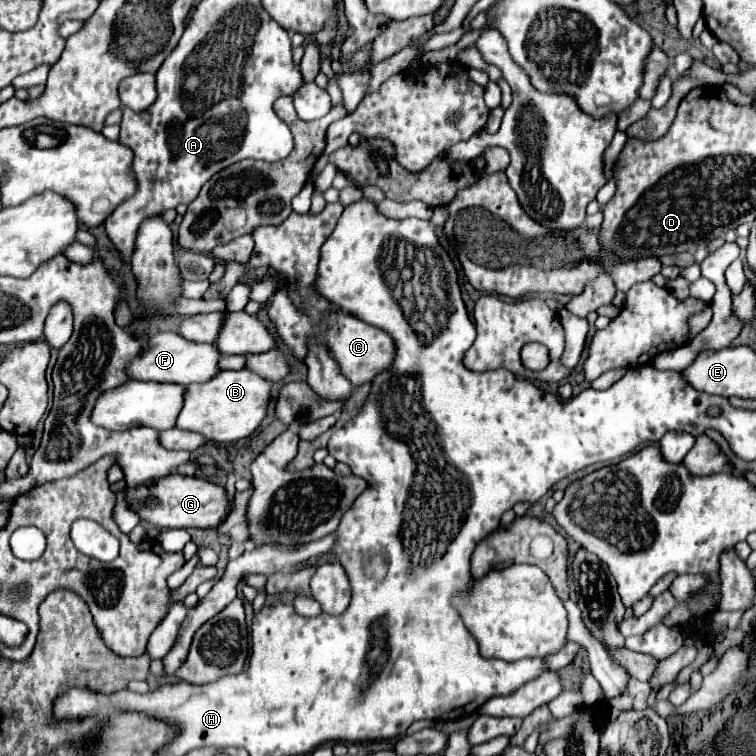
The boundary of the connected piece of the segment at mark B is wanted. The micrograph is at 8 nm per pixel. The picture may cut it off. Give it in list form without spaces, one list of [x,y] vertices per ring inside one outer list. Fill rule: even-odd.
[[[248,369],[220,371],[216,377],[212,377],[212,381],[186,387],[184,407],[176,419],[176,427],[200,433],[208,441],[218,441],[218,443],[244,439],[252,435],[266,417],[270,389],[272,389],[270,381],[256,377],[256,373]]]

